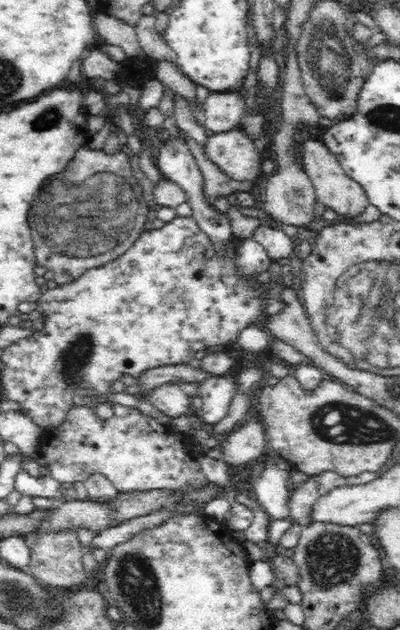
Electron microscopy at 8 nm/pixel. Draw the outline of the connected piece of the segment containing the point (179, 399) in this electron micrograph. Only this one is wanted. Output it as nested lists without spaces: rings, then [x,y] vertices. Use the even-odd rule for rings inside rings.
[[[166,383],[145,391],[143,398],[171,418],[185,416],[193,411],[191,396],[175,383]]]

